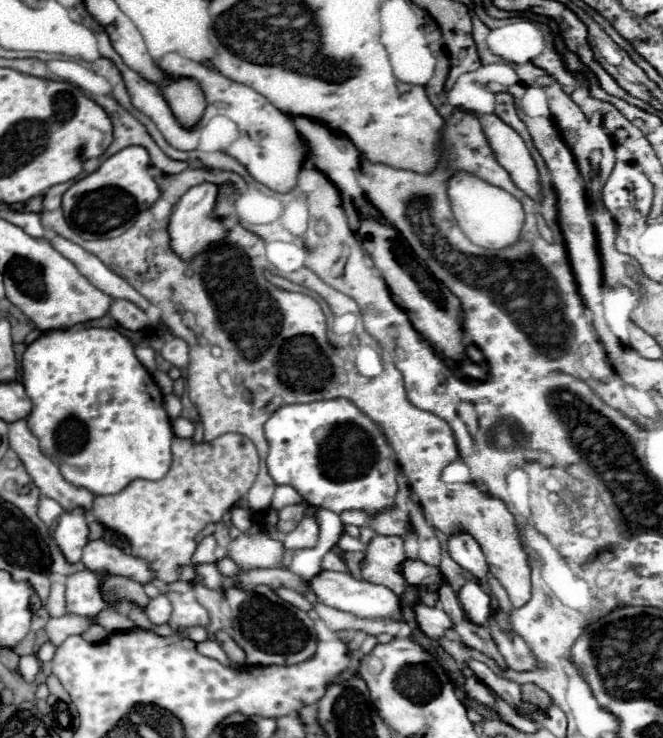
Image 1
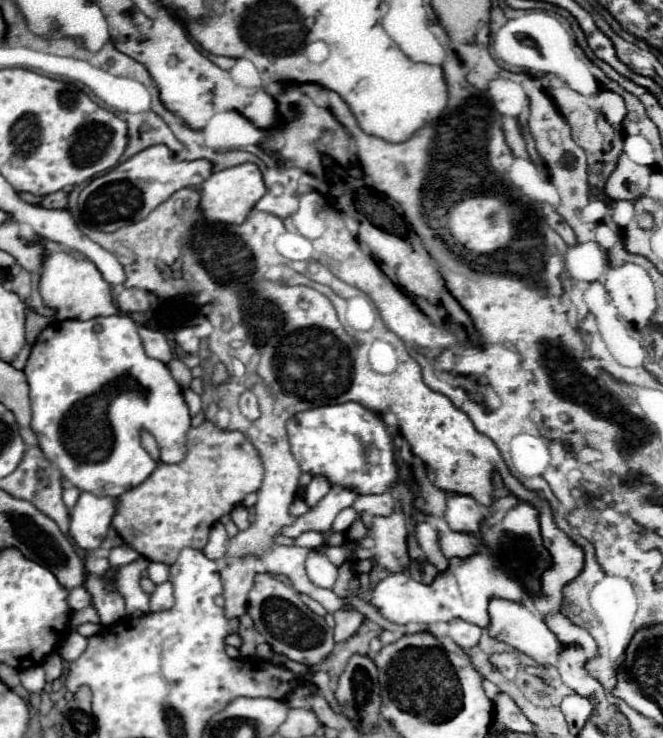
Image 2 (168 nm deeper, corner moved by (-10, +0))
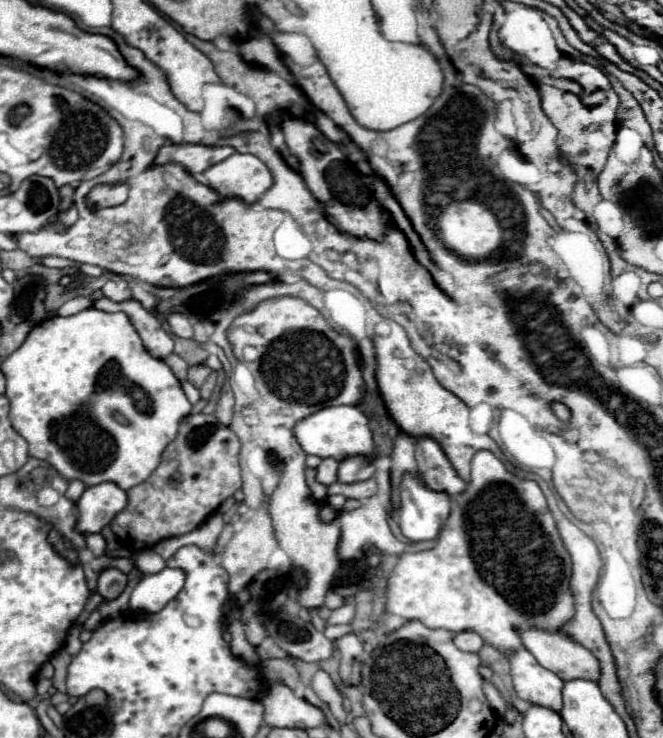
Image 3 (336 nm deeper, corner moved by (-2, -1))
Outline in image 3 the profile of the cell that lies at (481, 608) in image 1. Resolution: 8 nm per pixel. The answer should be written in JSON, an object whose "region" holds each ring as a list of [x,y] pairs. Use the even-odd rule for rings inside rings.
{"region":[[[518,628],[516,632],[520,634],[524,648],[538,660],[538,664],[558,674],[558,678],[562,678],[564,682],[574,680],[574,678],[596,680],[600,676],[598,660],[592,656],[592,652],[586,650],[582,644],[574,642],[572,638],[568,638],[566,634],[556,632],[556,630],[542,630],[542,628]]]}

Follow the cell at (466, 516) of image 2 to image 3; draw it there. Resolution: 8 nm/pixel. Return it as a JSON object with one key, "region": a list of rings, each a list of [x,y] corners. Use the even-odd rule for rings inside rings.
{"region":[[[432,438],[416,440],[416,462],[418,472],[430,490],[446,492],[448,496],[458,496],[466,490],[466,482],[458,478],[442,448]]]}

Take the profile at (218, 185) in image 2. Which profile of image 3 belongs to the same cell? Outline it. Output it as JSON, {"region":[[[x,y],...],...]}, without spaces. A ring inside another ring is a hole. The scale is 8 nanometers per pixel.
{"region":[[[234,152],[230,158],[210,166],[204,172],[208,186],[220,194],[218,202],[226,198],[238,198],[246,204],[256,202],[270,186],[270,170],[252,154]]]}

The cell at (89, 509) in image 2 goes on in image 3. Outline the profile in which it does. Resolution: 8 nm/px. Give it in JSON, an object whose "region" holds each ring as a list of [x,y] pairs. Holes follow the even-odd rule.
{"region":[[[102,482],[84,490],[76,502],[78,520],[76,530],[80,534],[98,534],[112,518],[126,506],[126,492],[112,482]]]}

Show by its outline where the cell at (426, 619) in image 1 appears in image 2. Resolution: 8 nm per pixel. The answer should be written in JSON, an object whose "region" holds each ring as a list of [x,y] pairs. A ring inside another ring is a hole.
{"region":[[[454,619],[450,621],[450,637],[464,649],[464,651],[470,651],[472,647],[476,647],[480,643],[480,635],[482,635],[482,629],[476,627],[476,625],[470,625],[462,619]]]}

